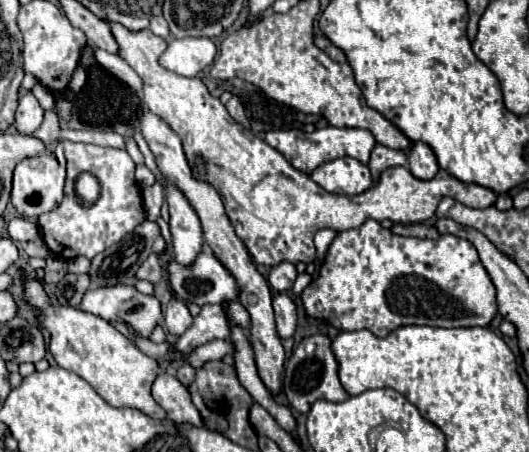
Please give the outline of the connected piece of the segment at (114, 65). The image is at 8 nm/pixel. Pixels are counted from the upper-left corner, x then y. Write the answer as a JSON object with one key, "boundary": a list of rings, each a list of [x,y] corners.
{"boundary":[[[95,50],[95,58],[97,62],[107,70],[111,72],[113,76],[117,76],[121,82],[125,82],[137,96],[141,96],[141,90],[143,90],[143,82],[139,78],[139,74],[121,58],[121,56],[115,56],[115,54],[109,54],[105,50]]]}

